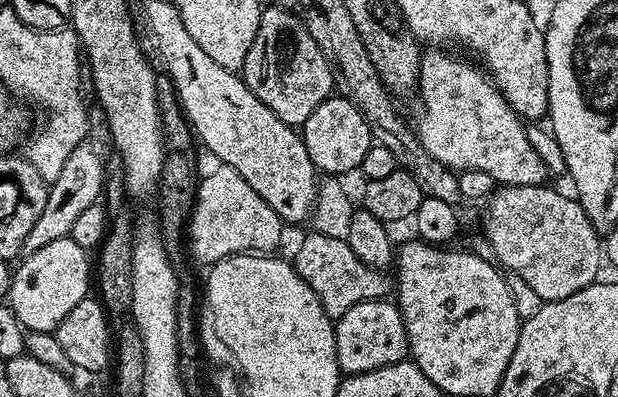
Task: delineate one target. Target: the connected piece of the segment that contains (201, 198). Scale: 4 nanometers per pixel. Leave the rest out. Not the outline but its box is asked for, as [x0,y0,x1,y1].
[187,165,283,264]

